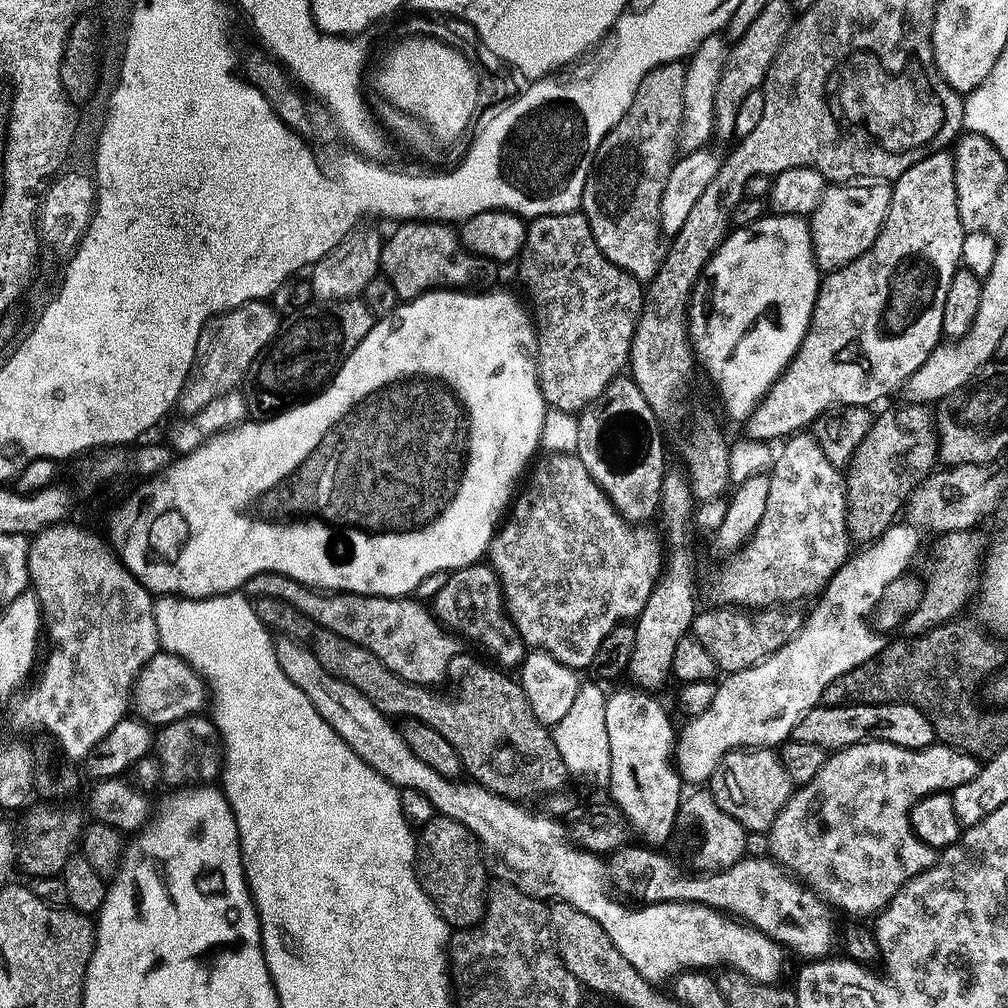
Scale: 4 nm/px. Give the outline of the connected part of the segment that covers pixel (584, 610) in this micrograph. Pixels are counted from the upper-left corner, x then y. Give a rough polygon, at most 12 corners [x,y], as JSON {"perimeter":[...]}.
{"perimeter":[[579,456],[531,465],[486,560],[525,645],[588,670],[647,538]]}

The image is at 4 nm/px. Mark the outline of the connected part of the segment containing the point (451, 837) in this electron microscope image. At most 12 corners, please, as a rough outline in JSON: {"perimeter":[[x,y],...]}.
{"perimeter":[[437,819],[424,888],[449,929],[473,928],[490,897],[481,837]]}

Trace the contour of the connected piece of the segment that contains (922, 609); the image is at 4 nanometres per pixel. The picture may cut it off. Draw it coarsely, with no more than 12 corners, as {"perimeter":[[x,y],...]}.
{"perimeter":[[979,531],[935,537],[910,636],[959,617],[977,595]]}

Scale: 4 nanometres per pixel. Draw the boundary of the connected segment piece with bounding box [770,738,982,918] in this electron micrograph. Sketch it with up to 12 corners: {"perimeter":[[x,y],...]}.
{"perimeter":[[939,742],[833,751],[772,856],[856,918],[937,849],[916,803],[980,773]]}

